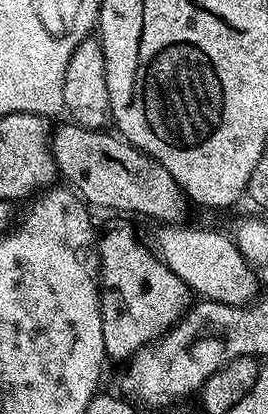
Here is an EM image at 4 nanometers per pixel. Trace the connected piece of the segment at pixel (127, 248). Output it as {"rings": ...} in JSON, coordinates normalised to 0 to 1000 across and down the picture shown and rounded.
{"rings":[[[429,546],[388,575],[381,568],[362,585],[362,611],[369,671],[392,703],[377,720],[392,857],[403,867],[481,870],[522,841],[623,804],[698,756],[720,729],[720,703],[597,628],[560,592],[530,594],[474,546]]]}

